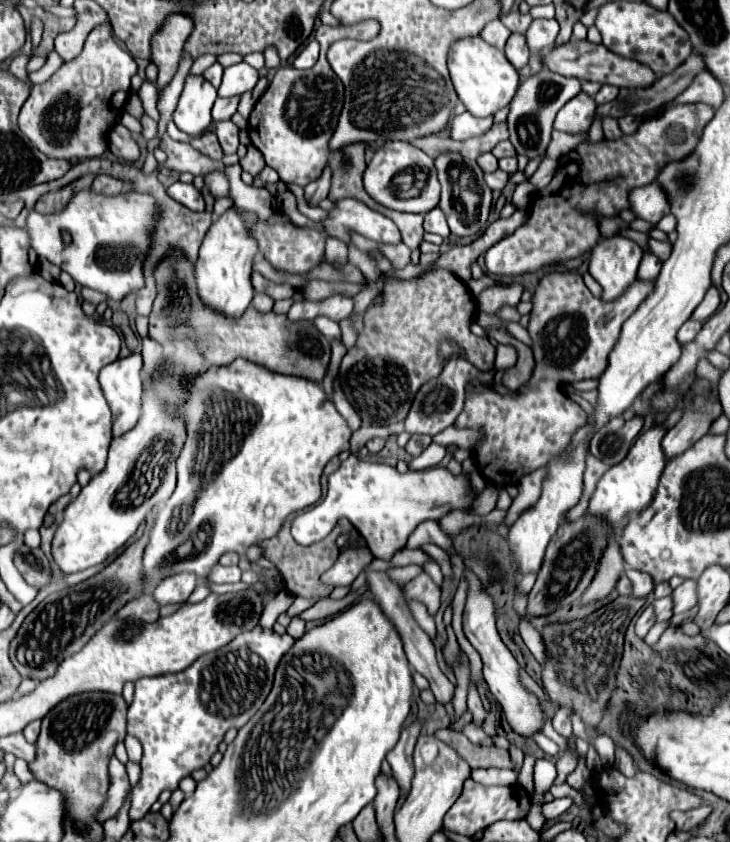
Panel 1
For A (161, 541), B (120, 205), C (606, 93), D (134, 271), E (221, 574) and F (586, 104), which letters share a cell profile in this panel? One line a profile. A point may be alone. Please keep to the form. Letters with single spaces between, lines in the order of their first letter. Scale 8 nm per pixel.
A
B D
C
E
F

